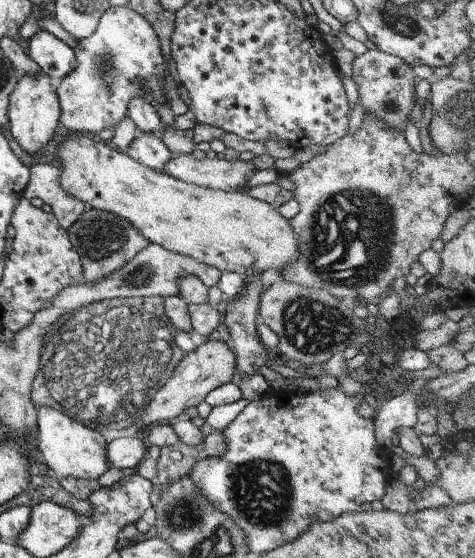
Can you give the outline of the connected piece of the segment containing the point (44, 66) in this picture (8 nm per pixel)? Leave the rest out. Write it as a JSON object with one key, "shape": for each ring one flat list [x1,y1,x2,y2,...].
{"shape":[[41,28,27,40,28,56,45,75,63,79,77,65,73,50,61,39,53,37,49,31]]}

